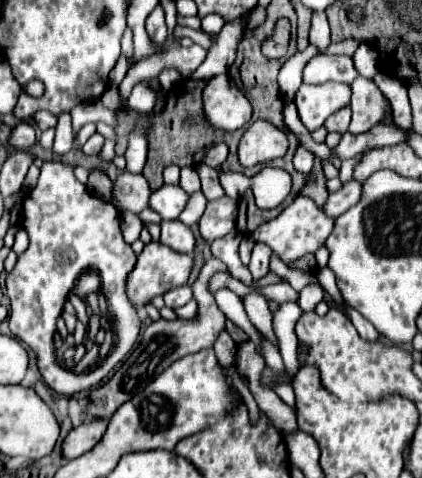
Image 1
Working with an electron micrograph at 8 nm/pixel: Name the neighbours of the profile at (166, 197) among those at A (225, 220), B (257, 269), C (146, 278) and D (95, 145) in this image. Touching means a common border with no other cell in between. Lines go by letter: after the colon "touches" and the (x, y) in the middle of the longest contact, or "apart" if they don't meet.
A: apart
B: apart
C: apart
D: apart

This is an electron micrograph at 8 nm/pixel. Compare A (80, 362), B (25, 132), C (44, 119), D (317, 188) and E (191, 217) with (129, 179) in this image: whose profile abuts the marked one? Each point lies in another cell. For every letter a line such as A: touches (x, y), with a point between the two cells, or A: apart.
A: touches (115, 207)
B: apart
C: apart
D: apart
E: apart

